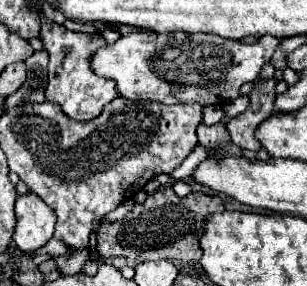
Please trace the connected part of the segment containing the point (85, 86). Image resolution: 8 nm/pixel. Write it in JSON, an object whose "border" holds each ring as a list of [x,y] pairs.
{"border":[[[43,21],[41,41],[49,53],[49,77],[47,77],[49,83],[45,89],[45,97],[47,101],[61,105],[61,109],[71,119],[79,119],[79,121],[93,119],[103,111],[103,107],[109,101],[113,101],[119,95],[111,79],[99,77],[91,69],[91,57],[95,49],[105,45],[105,39],[101,33],[77,33],[77,31],[65,29],[63,25]]]}

